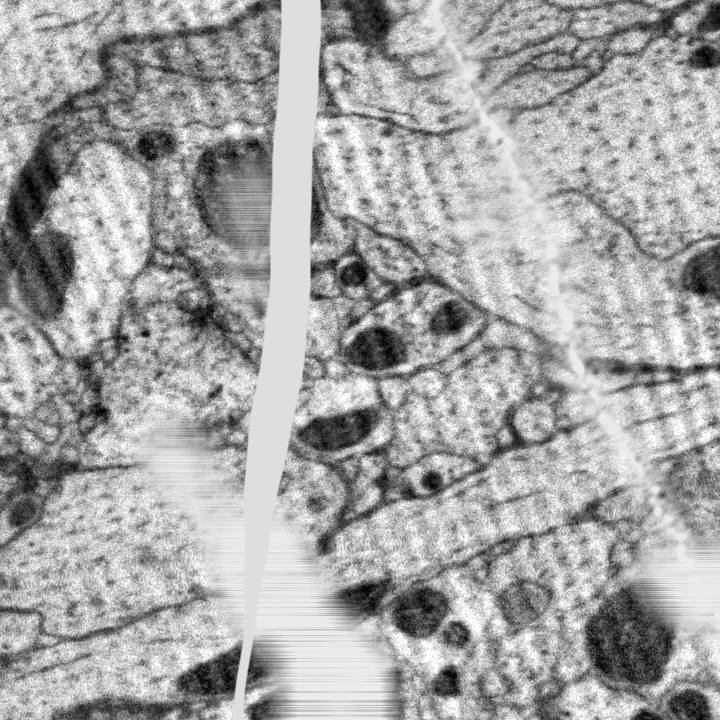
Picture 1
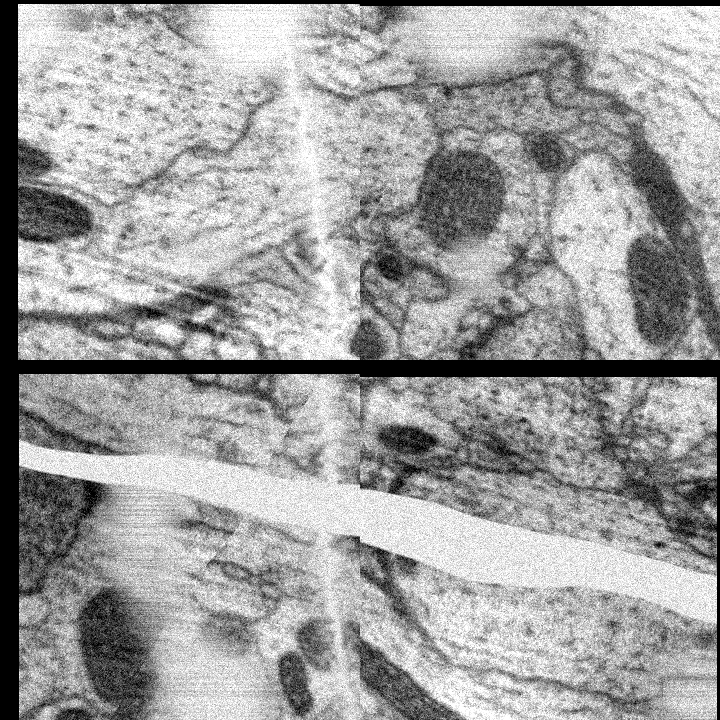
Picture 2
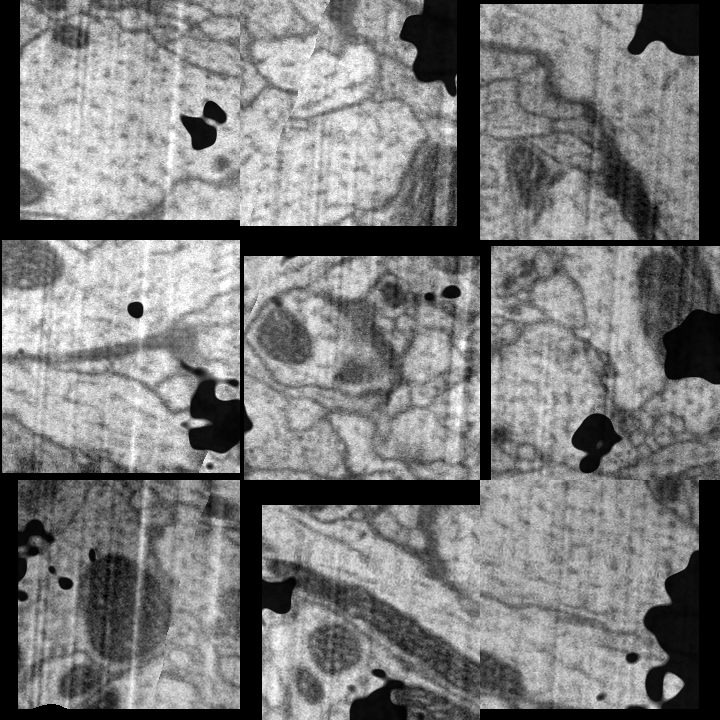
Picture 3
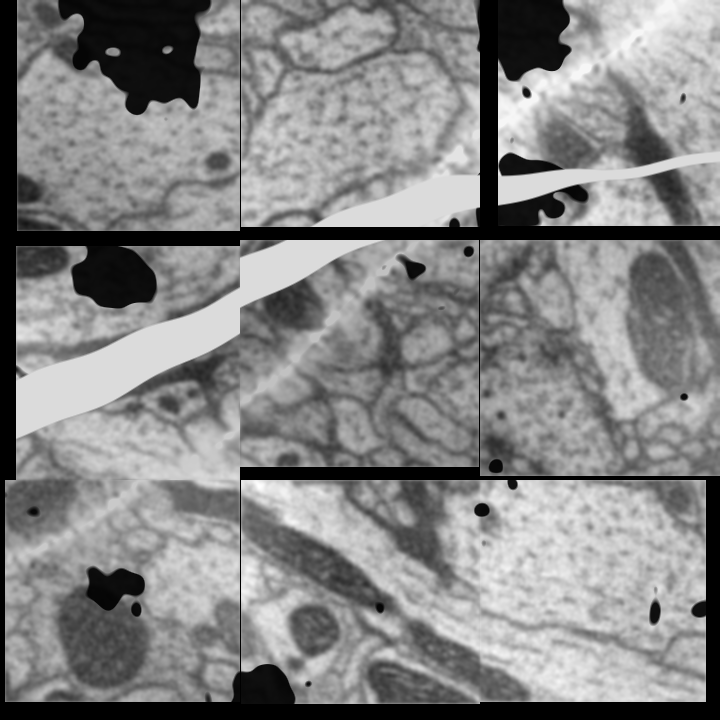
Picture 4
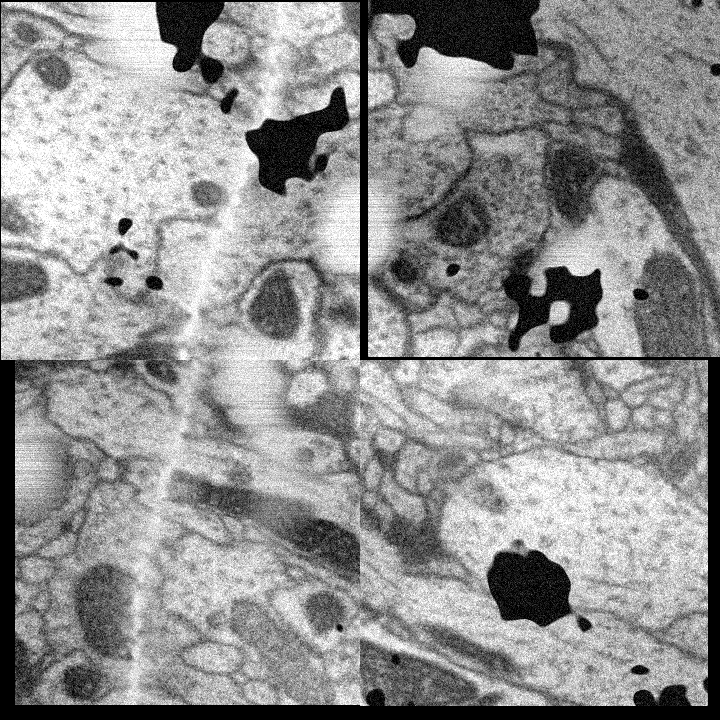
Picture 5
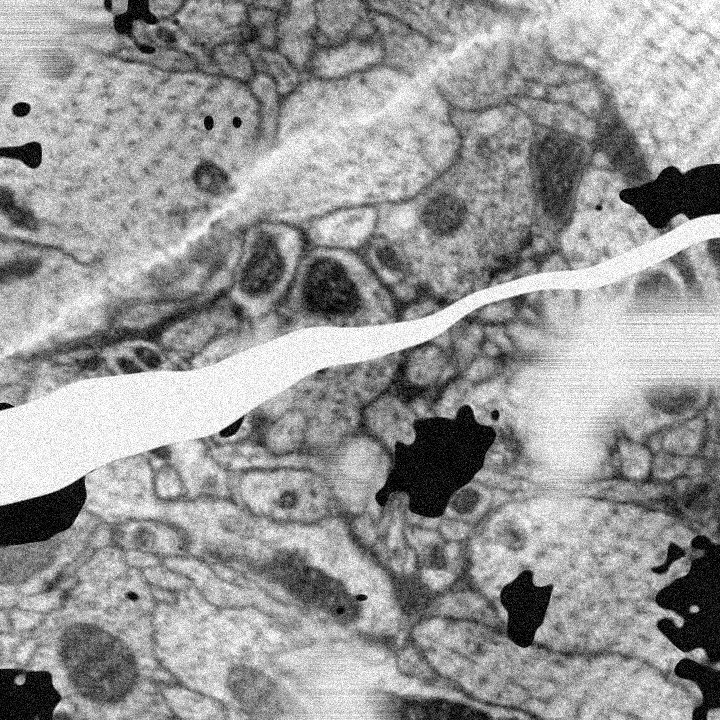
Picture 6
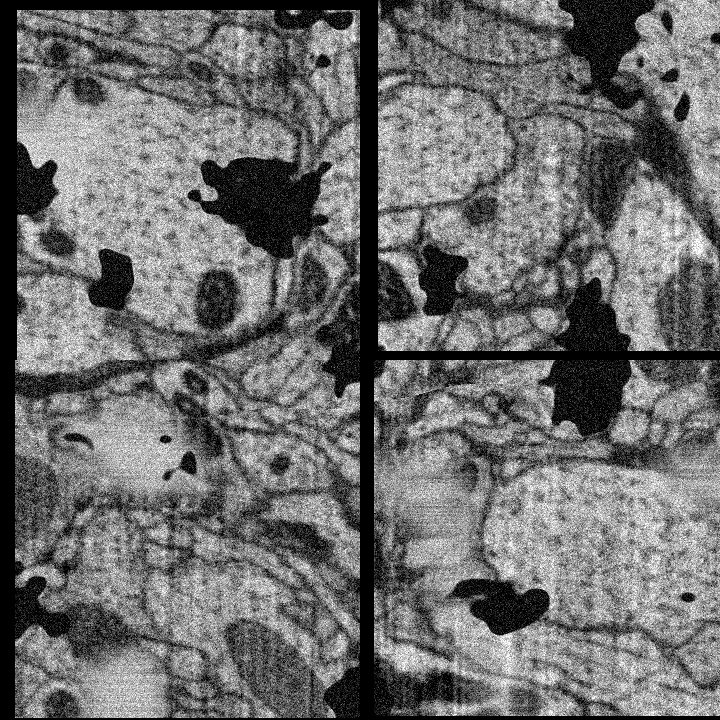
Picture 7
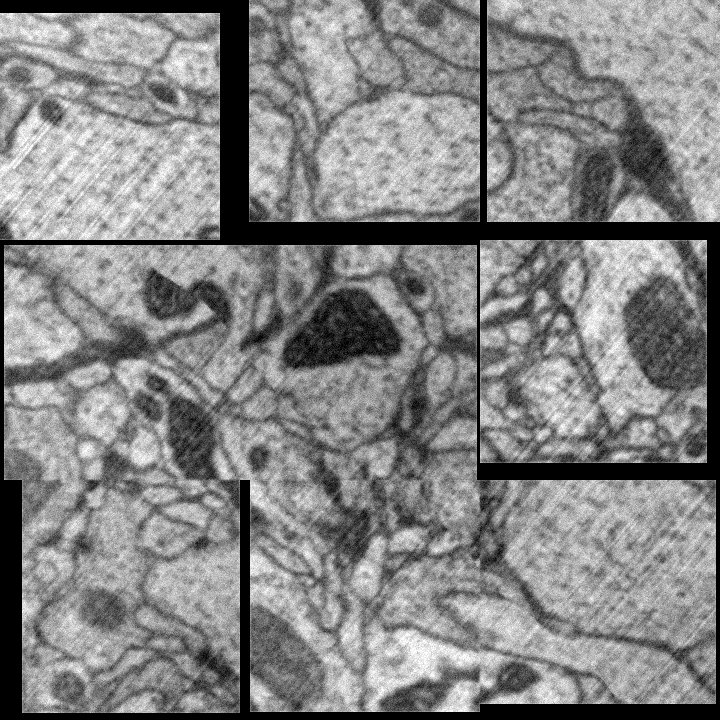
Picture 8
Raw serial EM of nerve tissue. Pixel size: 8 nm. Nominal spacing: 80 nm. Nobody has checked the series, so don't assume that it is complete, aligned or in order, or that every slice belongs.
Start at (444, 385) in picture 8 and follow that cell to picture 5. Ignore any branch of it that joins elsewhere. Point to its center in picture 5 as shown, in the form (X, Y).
(434, 346)

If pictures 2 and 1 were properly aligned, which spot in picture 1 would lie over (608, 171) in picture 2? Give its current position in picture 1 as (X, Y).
(85, 172)

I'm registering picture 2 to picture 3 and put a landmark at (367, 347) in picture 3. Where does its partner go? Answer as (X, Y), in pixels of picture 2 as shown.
(367, 320)

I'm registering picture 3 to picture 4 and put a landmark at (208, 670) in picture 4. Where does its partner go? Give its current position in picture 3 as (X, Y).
(218, 663)

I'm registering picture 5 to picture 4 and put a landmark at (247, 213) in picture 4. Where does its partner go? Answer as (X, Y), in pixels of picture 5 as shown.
(244, 265)

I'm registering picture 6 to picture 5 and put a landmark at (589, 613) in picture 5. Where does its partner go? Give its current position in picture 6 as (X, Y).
(604, 652)

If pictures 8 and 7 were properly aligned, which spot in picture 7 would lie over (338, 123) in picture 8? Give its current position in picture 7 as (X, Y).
(347, 135)

